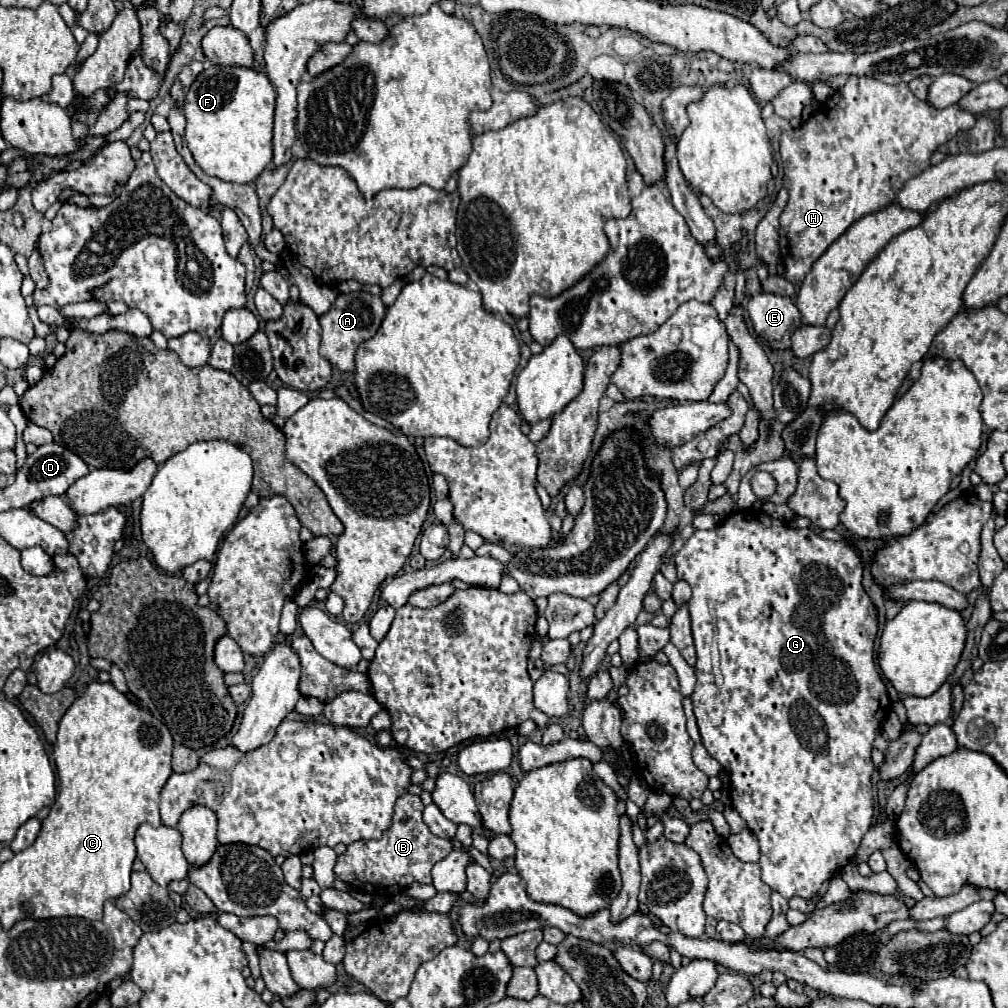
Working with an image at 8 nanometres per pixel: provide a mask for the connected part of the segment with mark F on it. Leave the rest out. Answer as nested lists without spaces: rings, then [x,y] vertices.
[[[205,64],[207,68],[193,80],[191,88],[187,90],[183,112],[187,118],[187,146],[207,176],[221,178],[225,182],[249,184],[253,182],[271,162],[273,158],[273,110],[277,92],[269,78],[253,68],[243,66],[217,66]]]

